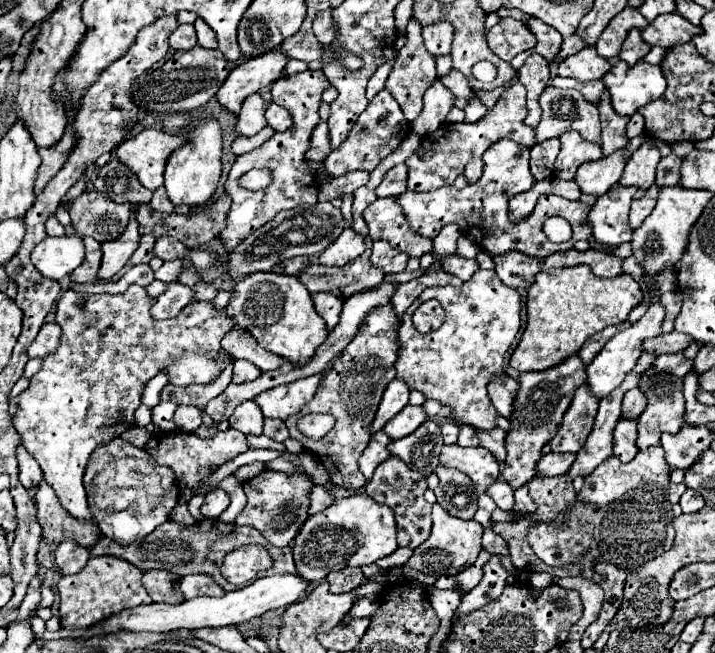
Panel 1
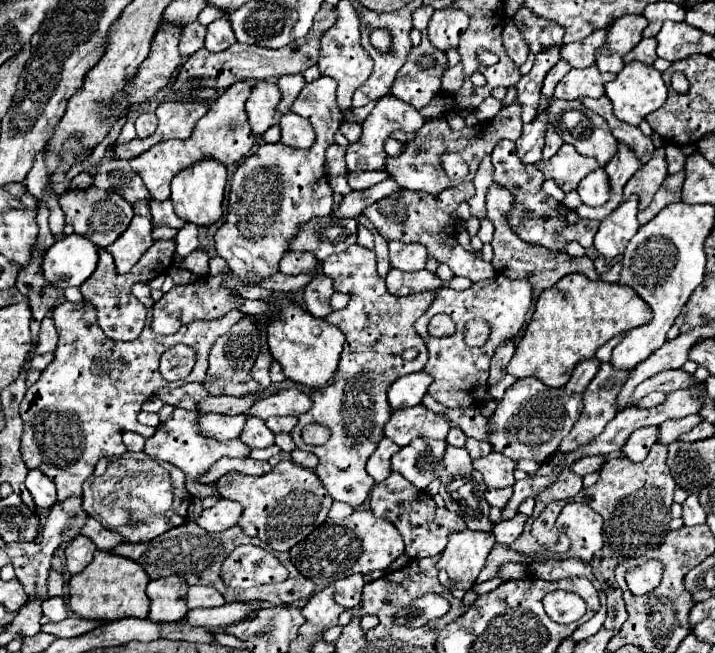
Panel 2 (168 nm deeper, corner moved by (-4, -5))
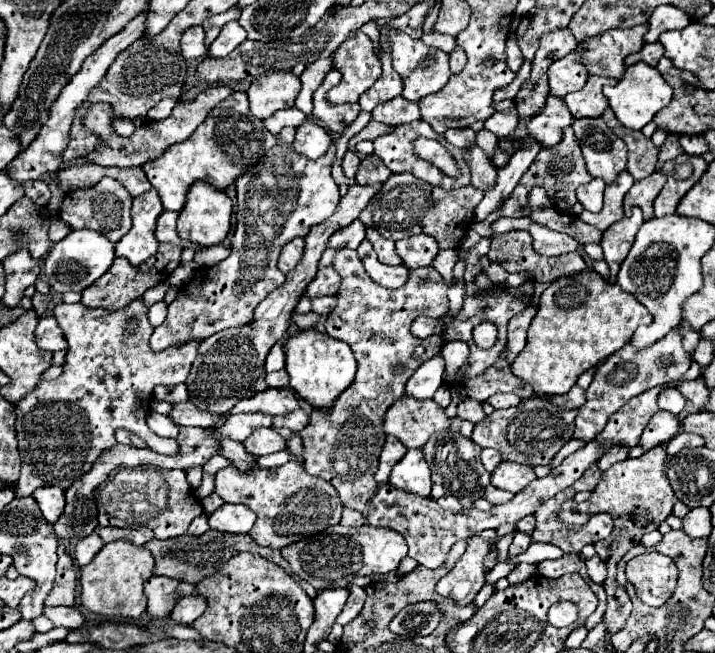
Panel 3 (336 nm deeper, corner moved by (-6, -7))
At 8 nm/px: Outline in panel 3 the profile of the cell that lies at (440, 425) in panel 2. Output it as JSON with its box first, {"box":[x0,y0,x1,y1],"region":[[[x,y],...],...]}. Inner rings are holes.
{"box":[384,396,450,448],"region":[[[410,396],[394,402],[384,416],[384,432],[396,436],[406,448],[422,448],[434,432],[450,428],[450,418],[434,402],[418,402]]]}

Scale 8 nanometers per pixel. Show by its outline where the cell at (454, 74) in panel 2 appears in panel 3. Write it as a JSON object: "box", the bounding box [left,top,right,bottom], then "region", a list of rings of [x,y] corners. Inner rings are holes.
{"box":[450,46,468,74],"region":[[[456,46],[456,50],[450,54],[450,70],[452,70],[452,74],[462,72],[462,70],[464,70],[464,66],[466,66],[466,62],[468,62],[466,54]]]}

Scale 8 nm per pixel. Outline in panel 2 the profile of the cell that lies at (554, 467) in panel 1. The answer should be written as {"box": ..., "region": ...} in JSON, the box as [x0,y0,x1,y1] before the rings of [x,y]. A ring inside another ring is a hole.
{"box":[570,456,606,476],"region":[[[588,456],[588,458],[582,458],[578,462],[574,462],[570,466],[570,470],[578,476],[586,476],[586,474],[592,474],[592,472],[598,472],[602,468],[602,464],[606,462],[606,456]]]}

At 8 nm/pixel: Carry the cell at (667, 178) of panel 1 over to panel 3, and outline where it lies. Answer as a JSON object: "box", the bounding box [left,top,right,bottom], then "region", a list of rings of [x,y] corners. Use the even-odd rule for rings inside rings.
{"box":[660,136,684,162],"region":[[[668,136],[664,150],[660,150],[660,162],[674,160],[674,158],[678,158],[682,152],[684,152],[684,150],[682,150],[682,146],[678,146],[678,138],[674,138],[674,136]]]}

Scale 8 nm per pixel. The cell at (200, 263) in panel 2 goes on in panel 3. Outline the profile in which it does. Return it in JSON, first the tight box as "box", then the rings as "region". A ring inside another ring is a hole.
{"box":[156,210,202,252],"region":[[[164,210],[158,216],[158,222],[156,222],[156,238],[158,238],[158,242],[174,242],[174,244],[180,244],[182,248],[192,248],[194,252],[200,252],[202,246],[184,242],[178,236],[178,232],[176,232],[176,218],[178,218],[178,212],[168,212],[168,210]]]}

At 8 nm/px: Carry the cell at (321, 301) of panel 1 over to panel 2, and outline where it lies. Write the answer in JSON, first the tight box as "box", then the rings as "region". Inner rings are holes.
{"box":[304,274,334,318],"region":[[[318,274],[306,288],[304,288],[304,302],[306,302],[306,310],[316,316],[316,318],[324,318],[328,312],[332,312],[330,306],[330,298],[334,294],[332,288],[332,278]]]}

